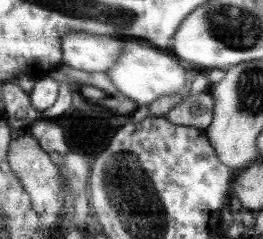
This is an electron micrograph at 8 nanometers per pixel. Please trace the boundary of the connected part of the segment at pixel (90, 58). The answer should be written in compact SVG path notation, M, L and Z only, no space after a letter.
M68 32L62 39L62 63L84 71L105 73L118 59L122 42L107 35Z

